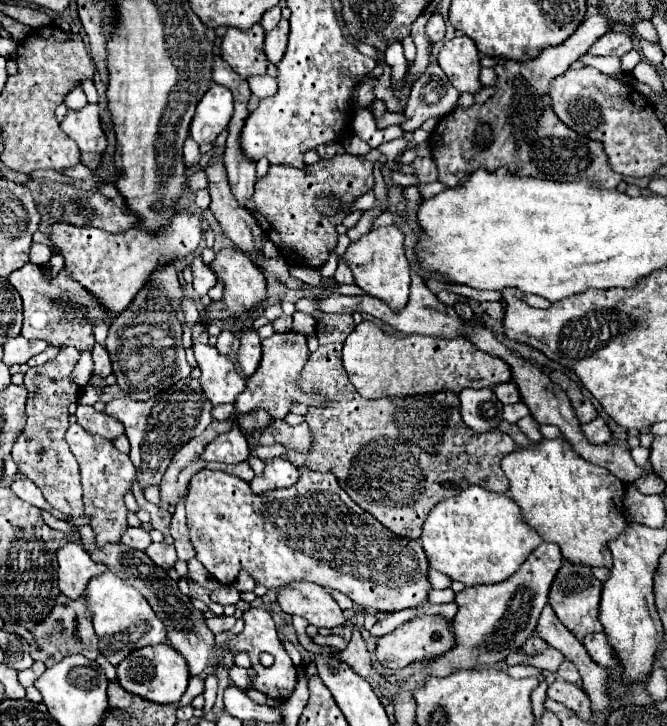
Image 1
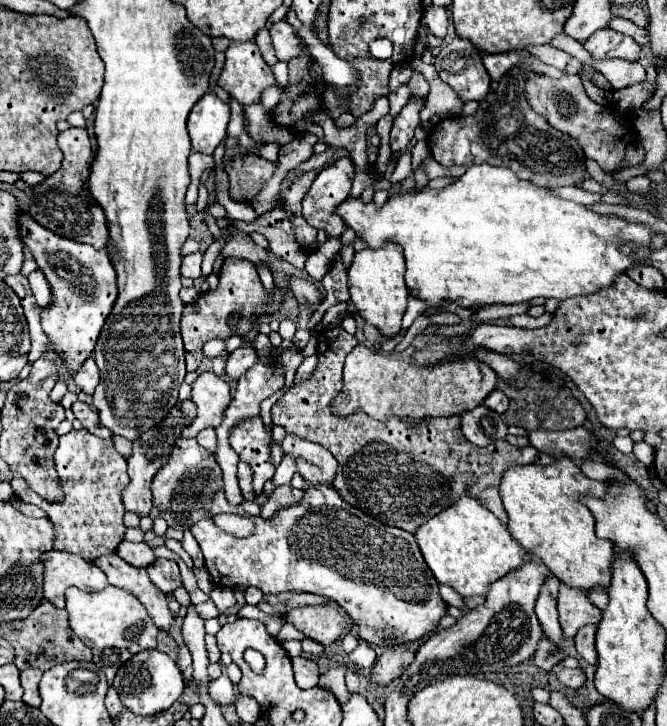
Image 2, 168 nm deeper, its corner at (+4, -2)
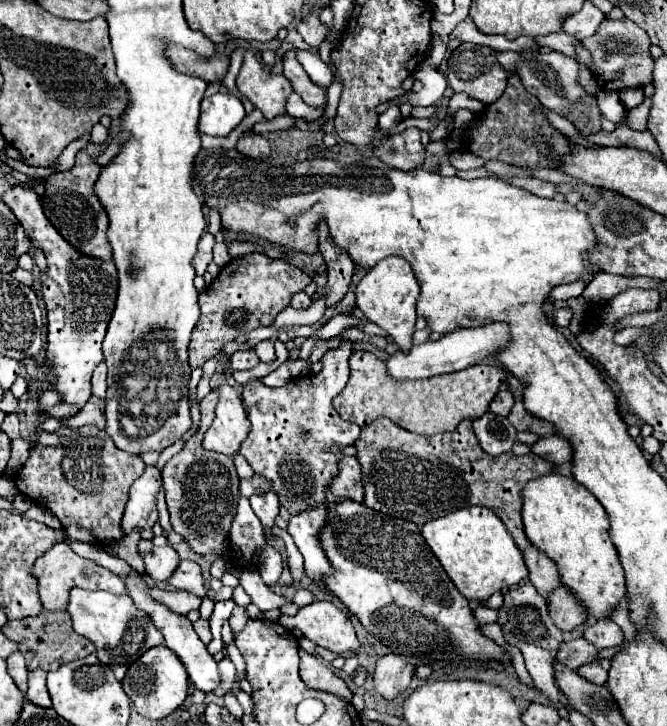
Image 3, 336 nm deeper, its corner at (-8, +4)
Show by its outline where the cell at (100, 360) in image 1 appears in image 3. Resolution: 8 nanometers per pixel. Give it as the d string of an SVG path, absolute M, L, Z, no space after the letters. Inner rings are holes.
M98 364L92 376L92 394L96 398L104 398L106 396L106 364Z

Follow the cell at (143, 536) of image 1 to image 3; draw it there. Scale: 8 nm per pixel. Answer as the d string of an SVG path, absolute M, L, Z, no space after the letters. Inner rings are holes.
M154 546L152 552L142 554L142 560L146 564L146 574L158 582L166 580L180 562L180 558L172 546L162 546L162 548Z

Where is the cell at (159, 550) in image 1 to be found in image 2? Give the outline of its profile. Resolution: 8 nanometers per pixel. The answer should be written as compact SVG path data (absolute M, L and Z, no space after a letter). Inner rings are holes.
M158 558L152 566L148 566L148 576L164 594L170 594L182 586L180 570L178 570L178 564L174 560Z

